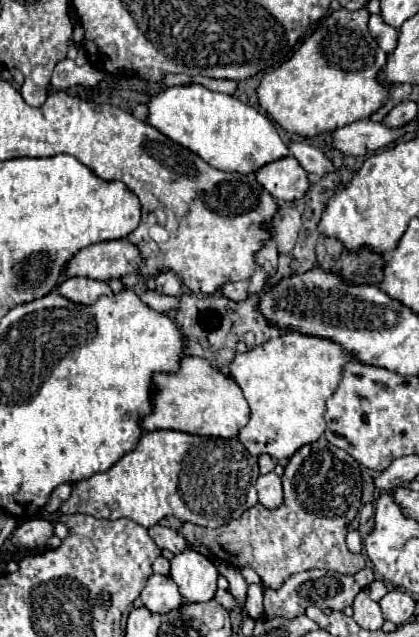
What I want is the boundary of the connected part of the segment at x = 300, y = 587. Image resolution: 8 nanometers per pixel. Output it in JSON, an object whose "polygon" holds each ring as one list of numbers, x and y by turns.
{"polygon":[[307,570,307,572,299,572,293,574,285,580,285,584,277,590,273,588,263,588,263,596,265,596,265,618,275,618,275,616,285,616,285,618,295,618,299,614,305,614,305,608,309,604,315,604,319,608,331,608,331,610,343,610,347,606,353,604,355,596,361,592,363,588,355,582,353,576,345,576,333,570]]}

